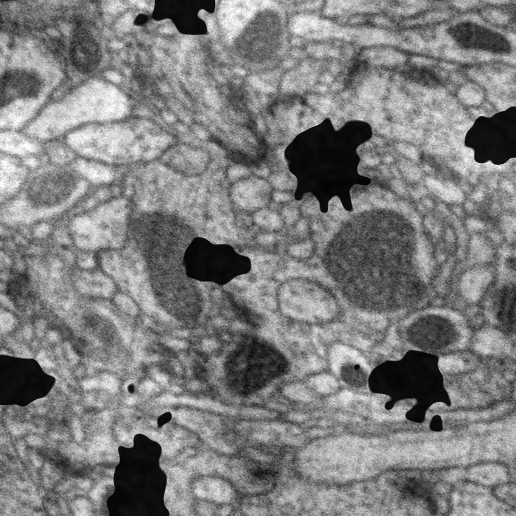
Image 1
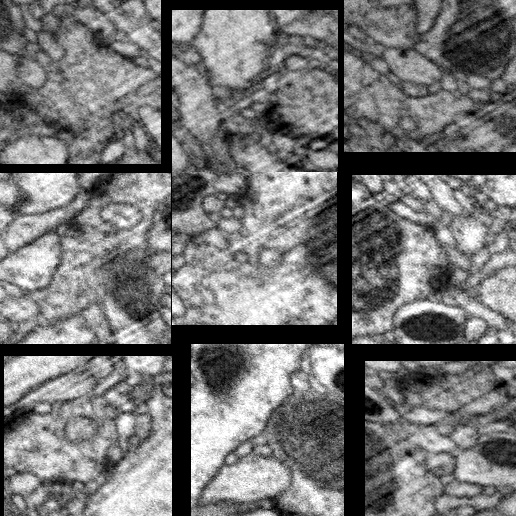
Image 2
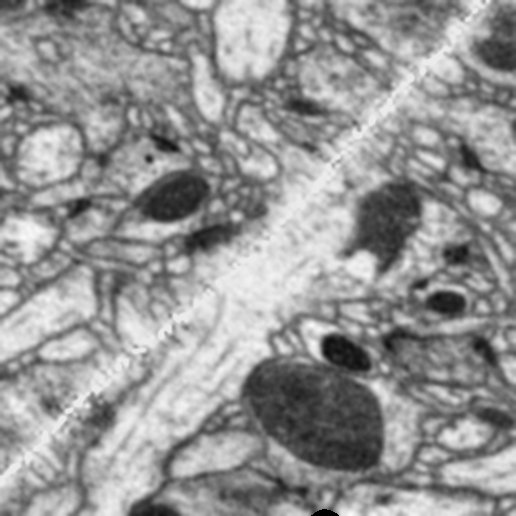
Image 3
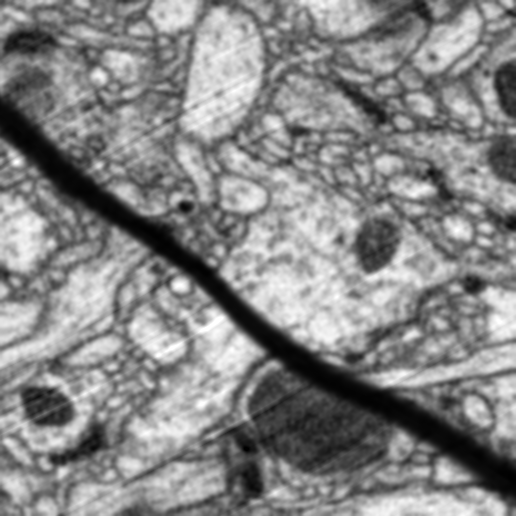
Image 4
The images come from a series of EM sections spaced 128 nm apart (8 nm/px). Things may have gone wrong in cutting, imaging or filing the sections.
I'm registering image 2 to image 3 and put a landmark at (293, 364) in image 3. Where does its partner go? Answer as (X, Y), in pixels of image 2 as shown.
(301, 394)

